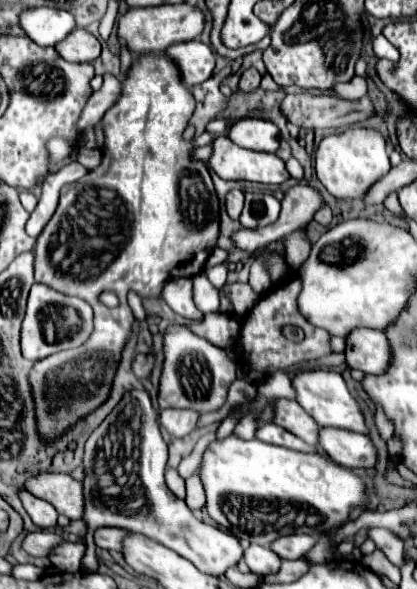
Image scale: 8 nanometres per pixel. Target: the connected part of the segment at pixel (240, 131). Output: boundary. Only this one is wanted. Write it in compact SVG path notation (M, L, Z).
M238 119L230 127L228 137L236 145L252 151L276 153L280 149L280 129L266 119Z

